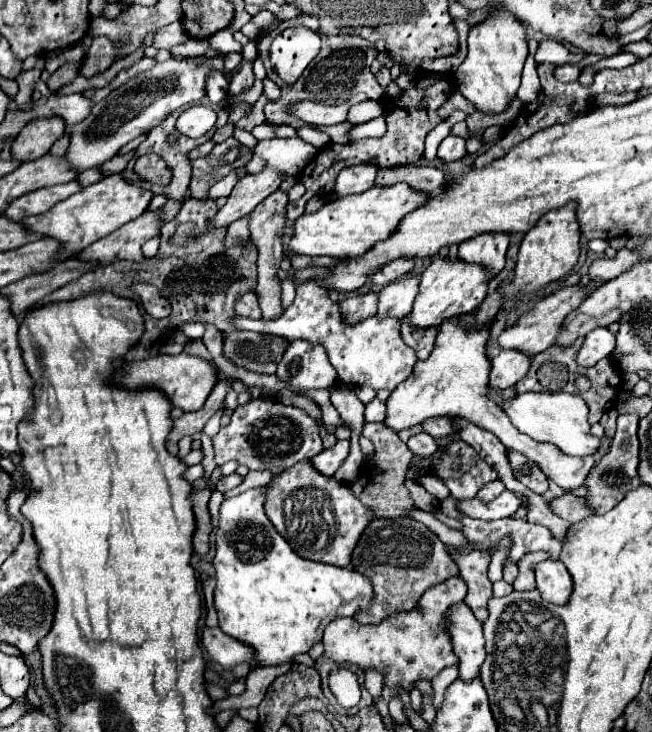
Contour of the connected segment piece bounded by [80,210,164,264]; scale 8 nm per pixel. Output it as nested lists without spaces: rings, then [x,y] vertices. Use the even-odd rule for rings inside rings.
[[[146,210],[136,220],[124,224],[116,232],[112,232],[106,238],[100,238],[96,244],[90,244],[86,250],[82,250],[82,260],[98,260],[100,264],[110,264],[116,260],[144,260],[142,244],[154,236],[158,236],[160,228],[164,224],[164,212],[162,210]]]

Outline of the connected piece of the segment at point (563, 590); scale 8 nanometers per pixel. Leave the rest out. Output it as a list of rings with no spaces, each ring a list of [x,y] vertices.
[[[544,560],[536,566],[536,582],[546,602],[564,606],[572,594],[572,578],[560,560]]]

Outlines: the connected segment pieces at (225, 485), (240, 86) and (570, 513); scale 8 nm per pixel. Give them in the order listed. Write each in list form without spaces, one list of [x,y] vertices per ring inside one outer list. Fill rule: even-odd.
[[[238,474],[224,476],[224,478],[220,480],[220,484],[218,484],[218,488],[216,488],[216,490],[220,490],[220,492],[228,492],[228,490],[236,488],[236,486],[238,486],[242,480],[244,480],[244,478],[242,478],[242,476],[238,476]]]
[[[242,60],[238,72],[236,72],[236,74],[232,76],[232,80],[230,80],[230,96],[240,96],[242,92],[250,90],[250,87],[255,81],[252,66],[250,62],[244,62],[244,60]]]
[[[562,494],[562,496],[554,498],[554,500],[550,502],[550,510],[552,510],[556,516],[568,520],[570,524],[580,522],[582,518],[586,518],[586,516],[590,514],[590,512],[588,512],[588,506],[584,506],[584,500],[578,498],[578,496],[574,496],[574,494]]]

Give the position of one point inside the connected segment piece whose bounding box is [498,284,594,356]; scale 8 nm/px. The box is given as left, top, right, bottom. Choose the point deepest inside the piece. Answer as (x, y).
(534, 332)

